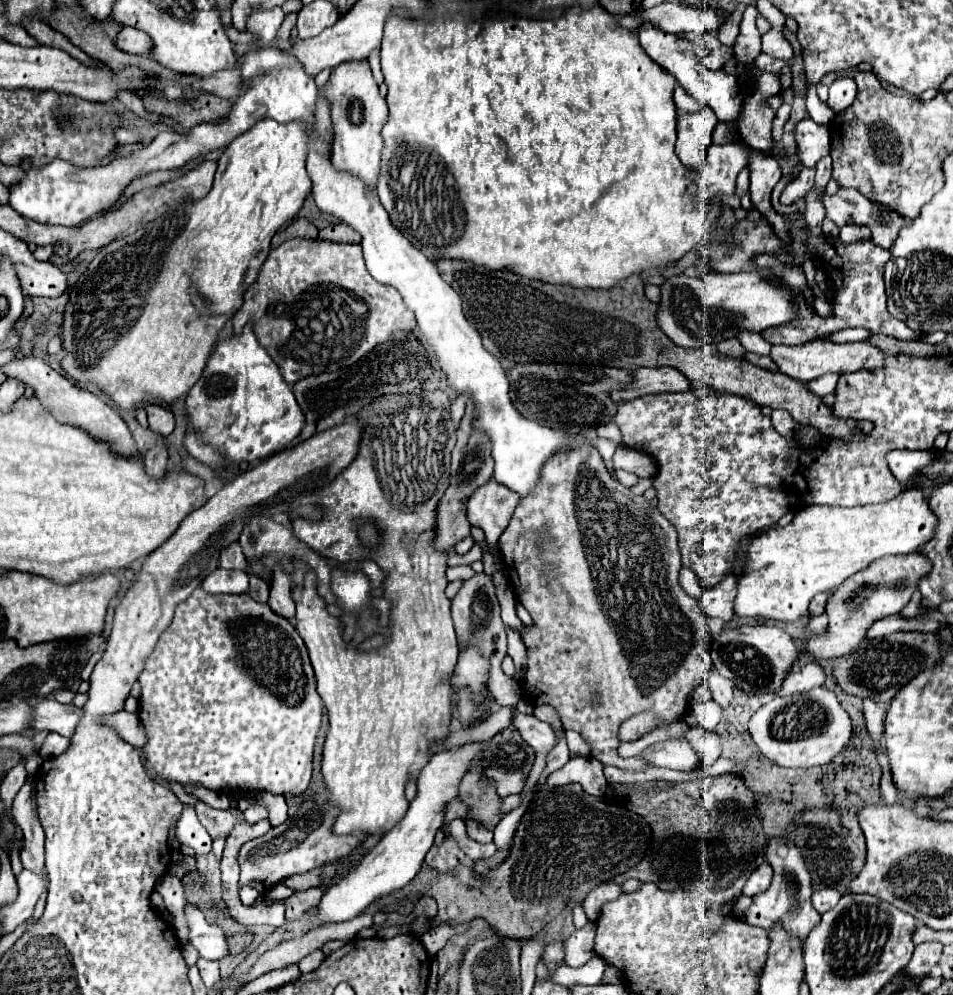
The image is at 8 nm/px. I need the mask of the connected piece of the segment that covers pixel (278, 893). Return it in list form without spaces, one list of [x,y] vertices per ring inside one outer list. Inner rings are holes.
[[[279,882],[277,886],[273,886],[271,890],[265,892],[265,898],[271,898],[271,900],[277,900],[277,898],[289,898],[293,892],[295,892],[293,888],[289,888],[289,886],[285,886],[283,882]]]

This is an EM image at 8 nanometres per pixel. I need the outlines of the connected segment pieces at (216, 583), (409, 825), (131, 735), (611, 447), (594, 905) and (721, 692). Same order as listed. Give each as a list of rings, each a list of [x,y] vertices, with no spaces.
[[[213,570],[201,584],[211,594],[245,594],[249,590],[249,576],[243,570]]]
[[[469,742],[455,750],[437,752],[429,758],[429,762],[425,764],[425,768],[417,778],[417,796],[409,804],[405,818],[397,826],[393,826],[367,856],[361,858],[361,862],[355,866],[355,870],[349,876],[341,878],[335,886],[325,890],[317,912],[311,912],[313,916],[317,916],[317,922],[313,924],[315,928],[325,922],[333,924],[333,922],[353,920],[373,900],[403,888],[417,876],[425,860],[425,854],[433,846],[435,834],[445,824],[445,808],[451,800],[459,796],[461,778],[469,772],[469,766],[473,766],[473,760],[477,758],[479,750],[481,750],[481,742]]]
[[[123,710],[123,712],[117,712],[117,714],[109,716],[105,722],[111,728],[115,728],[121,734],[121,738],[127,740],[129,744],[133,744],[135,748],[141,748],[141,750],[145,748],[147,732],[145,732],[145,728],[143,728],[143,724],[141,724],[137,714],[131,714],[131,712]]]
[[[597,436],[597,438],[591,438],[591,440],[593,440],[595,448],[599,450],[599,454],[603,456],[609,472],[613,472],[613,470],[611,470],[611,466],[613,466],[613,454],[615,454],[615,450],[617,450],[619,444],[613,444],[613,442],[609,442],[609,440],[605,440],[605,438],[599,438],[599,436]]]
[[[599,884],[597,888],[593,888],[583,900],[583,910],[585,910],[587,918],[595,920],[601,912],[601,906],[609,900],[615,900],[619,894],[621,894],[619,884]]]
[[[717,674],[715,676],[711,676],[709,678],[709,686],[711,686],[711,690],[715,692],[715,700],[717,700],[717,704],[721,704],[723,708],[725,706],[729,706],[729,702],[733,700],[733,690],[735,690],[735,684],[731,682],[731,680],[725,680],[725,678],[719,678]]]

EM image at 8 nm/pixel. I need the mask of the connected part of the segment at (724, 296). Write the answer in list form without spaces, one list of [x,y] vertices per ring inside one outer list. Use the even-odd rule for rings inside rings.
[[[741,272],[741,274],[705,274],[705,276],[685,276],[685,274],[677,274],[671,276],[669,280],[665,280],[661,284],[661,302],[659,302],[659,310],[657,310],[657,326],[679,346],[685,348],[693,348],[695,344],[691,344],[691,338],[697,340],[697,336],[707,342],[707,344],[717,344],[721,340],[733,338],[737,336],[739,330],[747,328],[751,332],[763,332],[765,328],[771,326],[781,326],[787,324],[789,320],[793,320],[795,312],[791,306],[791,298],[793,298],[793,288],[789,286],[781,286],[777,282],[769,282],[763,280],[757,272]]]

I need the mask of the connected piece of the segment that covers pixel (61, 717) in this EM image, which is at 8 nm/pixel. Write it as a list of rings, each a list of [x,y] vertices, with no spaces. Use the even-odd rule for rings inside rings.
[[[49,698],[33,706],[33,722],[29,728],[37,732],[49,730],[65,738],[71,738],[79,720],[81,720],[81,708],[73,704],[59,704],[57,700]]]

